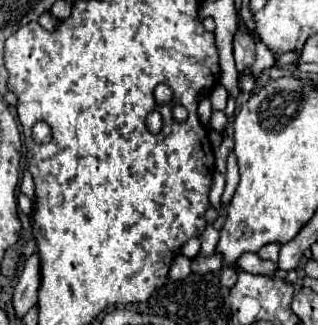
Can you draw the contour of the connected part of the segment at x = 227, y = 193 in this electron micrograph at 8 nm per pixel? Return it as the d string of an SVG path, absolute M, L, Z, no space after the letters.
M230 152L228 156L228 170L226 170L226 188L224 188L224 194L222 194L222 204L228 206L234 192L236 192L236 186L238 186L238 166L236 166L236 156Z

